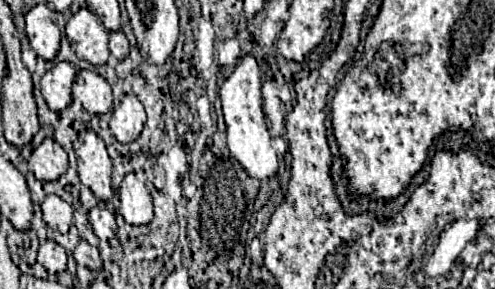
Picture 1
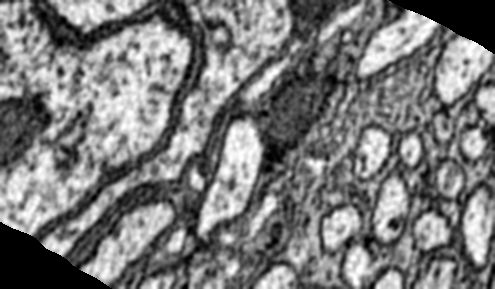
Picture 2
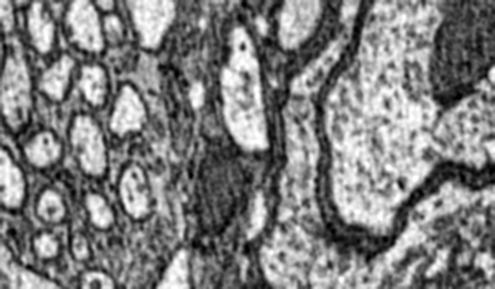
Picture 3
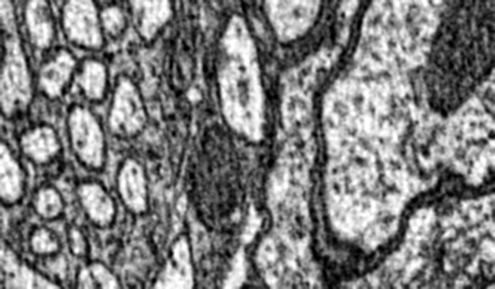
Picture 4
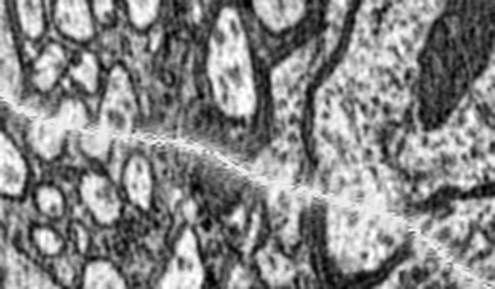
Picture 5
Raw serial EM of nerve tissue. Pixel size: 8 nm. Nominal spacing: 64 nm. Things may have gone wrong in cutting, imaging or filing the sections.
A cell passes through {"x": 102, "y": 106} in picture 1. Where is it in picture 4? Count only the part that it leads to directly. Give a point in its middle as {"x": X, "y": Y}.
{"x": 91, "y": 74}

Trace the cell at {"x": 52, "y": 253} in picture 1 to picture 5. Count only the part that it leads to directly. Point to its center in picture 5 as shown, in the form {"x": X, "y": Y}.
{"x": 49, "y": 243}

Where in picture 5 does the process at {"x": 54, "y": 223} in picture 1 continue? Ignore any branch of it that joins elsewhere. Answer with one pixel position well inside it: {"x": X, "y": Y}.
{"x": 52, "y": 203}

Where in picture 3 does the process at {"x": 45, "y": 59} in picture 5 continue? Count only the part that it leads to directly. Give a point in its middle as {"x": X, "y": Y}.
{"x": 54, "y": 82}

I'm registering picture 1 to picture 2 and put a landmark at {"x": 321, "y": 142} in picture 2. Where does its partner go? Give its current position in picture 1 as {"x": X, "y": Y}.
{"x": 184, "y": 182}

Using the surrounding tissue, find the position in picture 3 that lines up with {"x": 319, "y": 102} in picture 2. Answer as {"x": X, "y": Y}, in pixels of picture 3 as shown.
{"x": 205, "y": 216}

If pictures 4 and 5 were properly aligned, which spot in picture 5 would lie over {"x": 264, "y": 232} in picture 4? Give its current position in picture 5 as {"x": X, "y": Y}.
{"x": 271, "y": 235}

